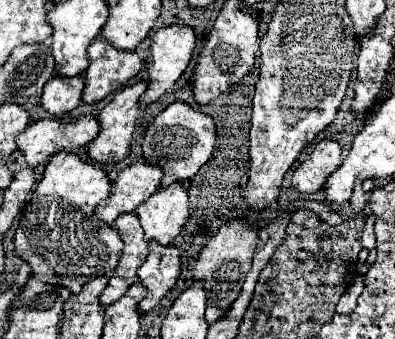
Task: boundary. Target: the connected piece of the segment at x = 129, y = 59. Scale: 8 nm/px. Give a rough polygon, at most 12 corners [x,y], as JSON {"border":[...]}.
{"border":[[102,37],[88,47],[84,103],[138,75],[142,61]]}

